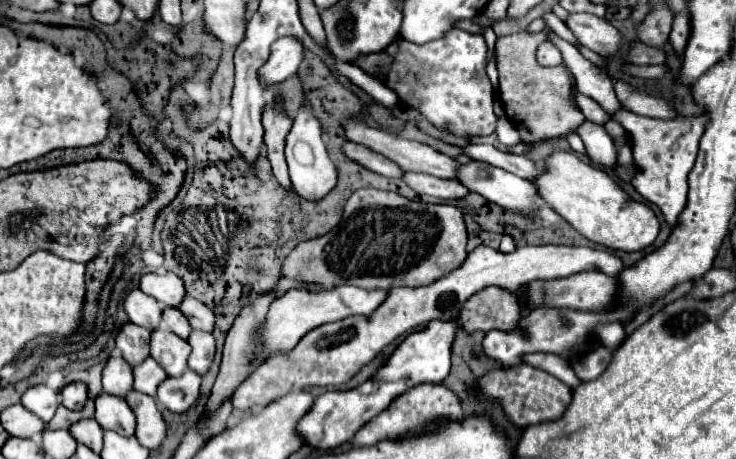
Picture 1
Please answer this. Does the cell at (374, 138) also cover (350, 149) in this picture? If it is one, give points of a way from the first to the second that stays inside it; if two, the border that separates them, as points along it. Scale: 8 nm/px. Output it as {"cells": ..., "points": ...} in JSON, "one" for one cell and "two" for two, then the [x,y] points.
{"cells":"two","points":[[347,142],[359,143],[361,146],[369,147],[369,150],[385,155],[385,158],[391,159],[401,168]]}

